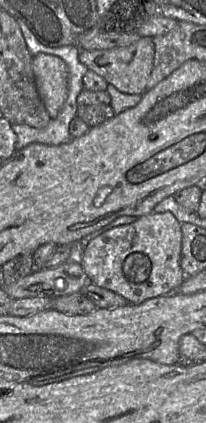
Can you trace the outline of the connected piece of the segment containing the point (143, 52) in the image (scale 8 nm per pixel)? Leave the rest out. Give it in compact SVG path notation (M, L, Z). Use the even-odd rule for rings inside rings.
M141 37L135 43L111 49L85 50L79 52L79 61L89 70L103 77L108 84L127 94L143 94L147 89L154 62L154 41L151 37Z

